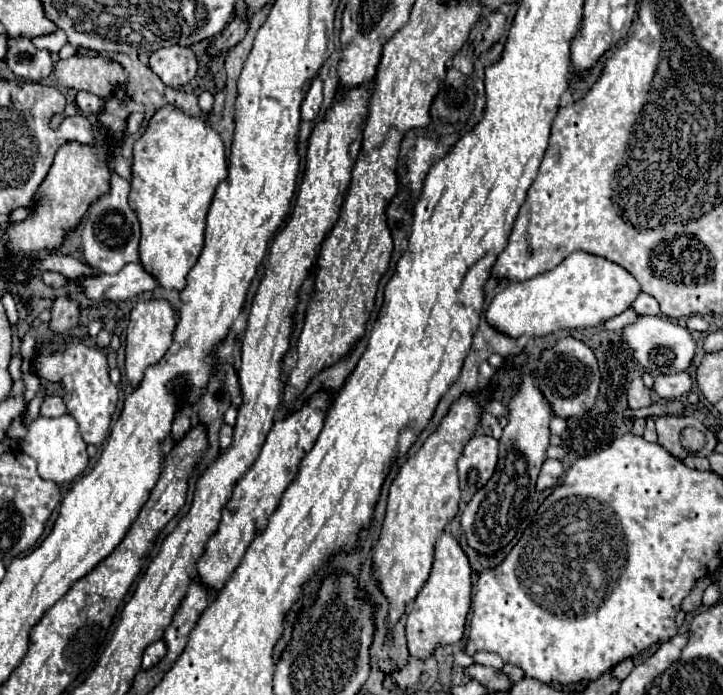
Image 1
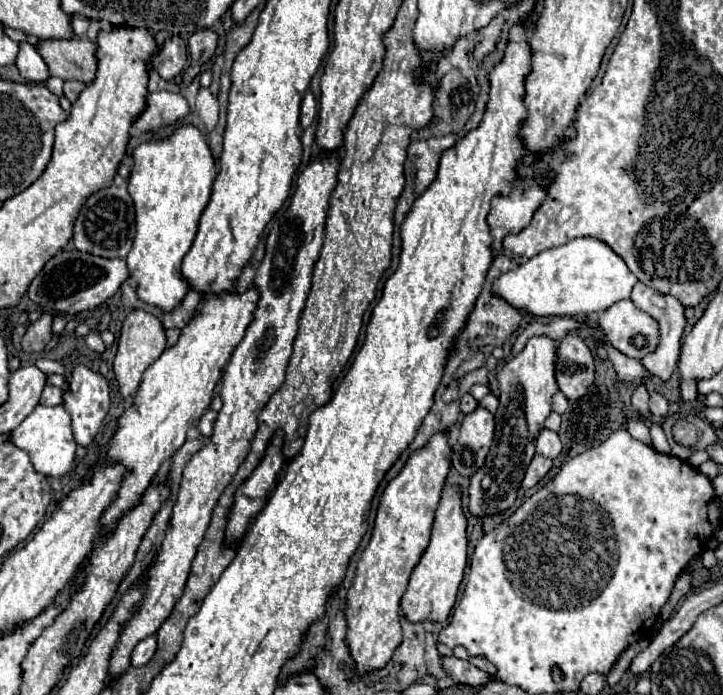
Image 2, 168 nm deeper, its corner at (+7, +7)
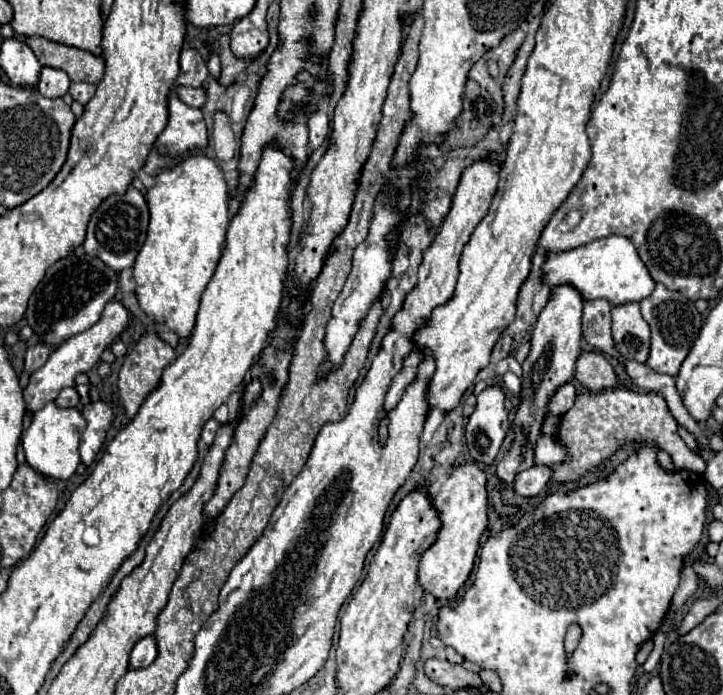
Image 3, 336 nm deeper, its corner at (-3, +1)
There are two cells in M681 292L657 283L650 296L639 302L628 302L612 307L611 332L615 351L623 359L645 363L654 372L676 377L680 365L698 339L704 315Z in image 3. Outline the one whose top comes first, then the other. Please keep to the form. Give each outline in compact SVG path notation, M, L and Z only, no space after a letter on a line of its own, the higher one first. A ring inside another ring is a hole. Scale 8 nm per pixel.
M657 283L650 296L640 301L640 313L650 326L650 352L645 364L654 372L673 377L678 374L680 365L698 339L704 321L704 315L696 310L694 303L681 292L669 290L661 283Z
M639 302L612 307L611 332L615 351L623 359L646 362L650 352L650 326L642 318Z

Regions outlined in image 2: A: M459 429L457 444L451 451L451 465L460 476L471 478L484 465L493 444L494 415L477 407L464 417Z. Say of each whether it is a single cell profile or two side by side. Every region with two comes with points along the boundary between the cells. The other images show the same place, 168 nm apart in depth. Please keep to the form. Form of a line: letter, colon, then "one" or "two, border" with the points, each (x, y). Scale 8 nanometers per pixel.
A: one

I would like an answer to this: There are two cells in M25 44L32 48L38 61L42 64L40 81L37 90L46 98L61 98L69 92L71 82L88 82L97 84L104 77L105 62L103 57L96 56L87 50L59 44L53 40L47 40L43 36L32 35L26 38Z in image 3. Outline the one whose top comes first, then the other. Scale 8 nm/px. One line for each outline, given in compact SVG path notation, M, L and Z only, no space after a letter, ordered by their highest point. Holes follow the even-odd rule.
M38 35L28 36L25 44L32 48L42 67L49 66L66 72L71 82L97 84L104 77L103 57L92 52L59 44Z
M45 66L40 72L37 90L46 98L61 98L69 92L70 77L62 70Z

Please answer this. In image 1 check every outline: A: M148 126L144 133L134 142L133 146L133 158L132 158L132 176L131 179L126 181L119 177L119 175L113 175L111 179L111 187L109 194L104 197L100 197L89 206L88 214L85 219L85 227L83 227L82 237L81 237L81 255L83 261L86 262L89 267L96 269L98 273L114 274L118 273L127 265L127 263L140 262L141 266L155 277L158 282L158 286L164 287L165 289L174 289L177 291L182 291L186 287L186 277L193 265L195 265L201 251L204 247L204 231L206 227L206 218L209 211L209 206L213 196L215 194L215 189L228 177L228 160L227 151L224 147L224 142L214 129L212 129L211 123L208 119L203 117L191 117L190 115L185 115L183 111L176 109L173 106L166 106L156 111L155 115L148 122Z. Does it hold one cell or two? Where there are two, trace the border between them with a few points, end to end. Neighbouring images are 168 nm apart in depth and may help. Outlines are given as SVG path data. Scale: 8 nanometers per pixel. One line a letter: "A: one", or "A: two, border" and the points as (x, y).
A: two, border (130, 180), (127, 202), (136, 215), (139, 224), (138, 261)

